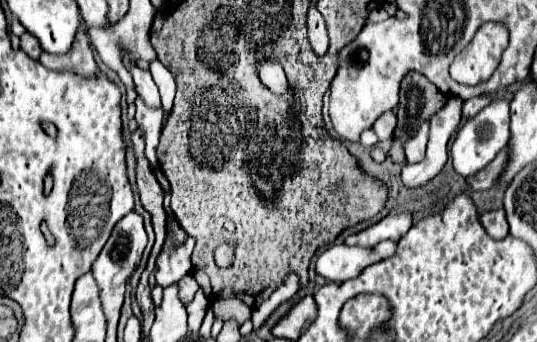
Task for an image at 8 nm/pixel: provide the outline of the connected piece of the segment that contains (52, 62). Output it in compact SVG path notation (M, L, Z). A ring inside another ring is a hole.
M79 31L75 37L73 47L65 53L65 55L51 55L51 53L43 53L39 57L39 61L53 71L71 71L77 73L81 77L95 77L99 73L99 65L93 57L89 39L85 35L85 31Z

